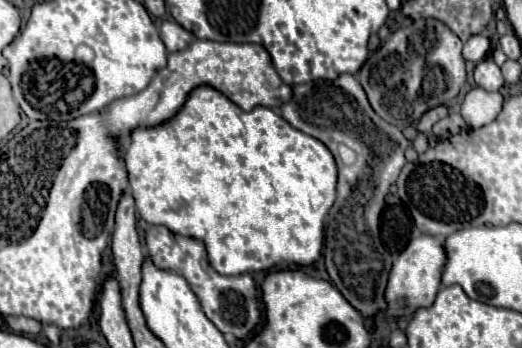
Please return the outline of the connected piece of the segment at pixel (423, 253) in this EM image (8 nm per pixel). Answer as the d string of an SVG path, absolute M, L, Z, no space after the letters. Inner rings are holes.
M428 234L414 238L392 266L390 284L386 288L386 300L388 300L390 308L386 314L396 316L396 318L400 318L400 316L410 318L418 308L422 308L422 306L428 308L440 290L440 280L442 280L446 260L448 260L448 256L446 256L446 246L444 246L442 238L434 238Z

